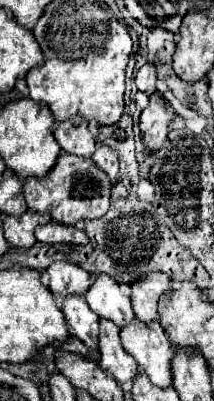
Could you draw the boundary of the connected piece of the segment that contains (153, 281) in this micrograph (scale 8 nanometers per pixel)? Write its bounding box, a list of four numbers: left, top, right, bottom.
[131,271,171,323]

